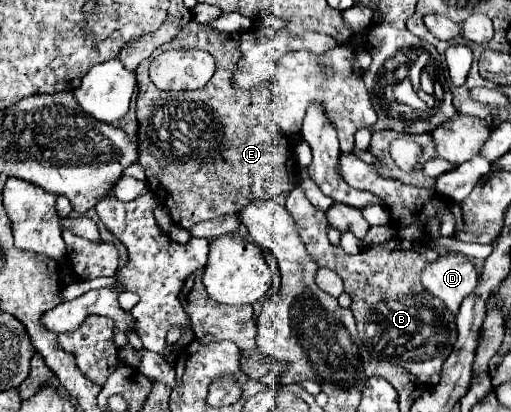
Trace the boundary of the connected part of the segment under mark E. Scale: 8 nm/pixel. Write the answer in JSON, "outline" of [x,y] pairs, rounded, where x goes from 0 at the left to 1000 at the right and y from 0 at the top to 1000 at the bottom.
{"outline":[[[372,51],[372,56],[368,56],[368,61],[364,61],[364,66],[360,66],[360,70],[356,70],[356,75],[352,75],[352,80],[348,80],[348,90],[344,90],[344,95],[341,95],[341,114],[348,114],[348,119],[399,119],[399,124],[411,124],[411,133],[415,133],[415,138],[419,138],[419,143],[423,143],[423,177],[419,177],[419,187],[415,187],[415,192],[411,192],[411,197],[407,197],[407,206],[403,206],[403,211],[395,211],[395,216],[387,216],[387,221],[313,221],[313,216],[309,216],[309,211],[305,211],[305,206],[297,206],[297,197],[294,197],[294,192],[290,192],[290,158],[294,158],[294,143],[282,143],[282,148],[278,148],[278,153],[274,153],[274,158],[270,158],[270,167],[266,167],[266,206],[270,206],[270,231],[266,231],[266,289],[270,289],[270,337],[274,337],[274,386],[270,386],[270,391],[274,391],[274,400],[278,400],[278,405],[282,405],[282,410],[286,410],[286,439],[290,439],[290,454],[294,454],[294,464],[297,464],[297,468],[301,468],[301,473],[305,473],[305,478],[309,478],[309,488],[313,488],[313,493],[317,493],[317,498],[321,498],[321,502],[329,502],[329,517],[333,517],[333,522],[337,522],[337,536],[341,536],[341,541],[344,541],[344,546],[352,546],[352,551],[356,551],[356,556],[364,556],[364,561],[368,561],[368,556],[376,556],[376,551],[380,551],[380,546],[384,546],[384,541],[395,541],[395,536],[403,536],[403,532],[415,532],[415,527],[434,527],[434,522],[446,522],[446,517],[470,517],[470,512],[474,512],[474,507],[477,507],[477,502],[485,502],[485,493],[497,493],[497,488],[501,488],[501,483],[536,483],[536,481],[538,481],[538,483],[542,483],[542,488],[544,488],[544,485],[546,485],[546,490],[550,490],[550,483],[556,483],[556,485],[554,485],[554,490],[558,490],[558,481],[548,481],[548,478],[550,478],[550,476],[552,476],[552,473],[556,473],[556,471],[562,471],[562,468],[566,468],[566,466],[568,466],[568,459],[571,459],[571,454],[579,454],[579,434],[575,434],[575,391],[571,391],[571,342],[568,342],[568,337],[564,337],[564,333],[560,333],[560,328],[552,328],[552,318],[548,318],[548,313],[544,313],[544,303],[540,303],[540,294],[536,294],[536,284],[534,284],[534,274],[532,274],[532,250],[530,250],[530,223],[528,223],[528,218],[526,218],[526,204],[528,204],[528,201],[526,201],[526,197],[517,197],[517,201],[509,201],[509,206],[505,206],[505,211],[497,211],[497,216],[489,216],[489,221],[474,221],[474,216],[470,216],[470,211],[462,211],[462,206],[458,206],[458,201],[454,201],[454,182],[458,182],[458,172],[462,172],[462,163],[466,163],[466,148],[470,148],[470,80],[431,80],[431,75],[415,75],[415,70],[407,70],[407,66],[403,66],[403,61],[395,61],[395,56],[387,56],[387,51]]]}

